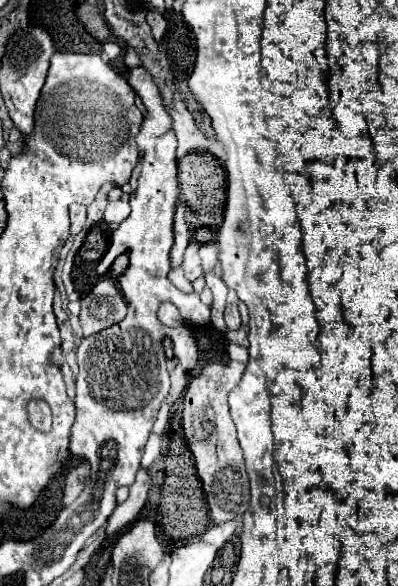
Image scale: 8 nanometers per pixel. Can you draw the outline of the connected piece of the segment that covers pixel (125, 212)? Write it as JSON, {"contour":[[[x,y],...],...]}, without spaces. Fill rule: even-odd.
{"contour":[[[112,201],[108,203],[106,207],[106,215],[104,215],[104,221],[110,223],[112,227],[116,227],[120,221],[124,221],[126,217],[130,215],[130,205],[126,201]]]}

